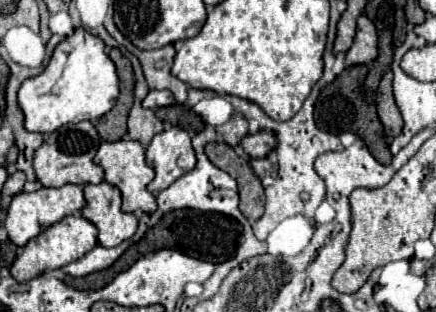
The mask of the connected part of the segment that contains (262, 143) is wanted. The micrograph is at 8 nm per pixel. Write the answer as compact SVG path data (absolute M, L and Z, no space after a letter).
M259 130L257 134L247 134L241 140L241 146L251 158L265 158L271 150L275 150L277 136L269 130Z

